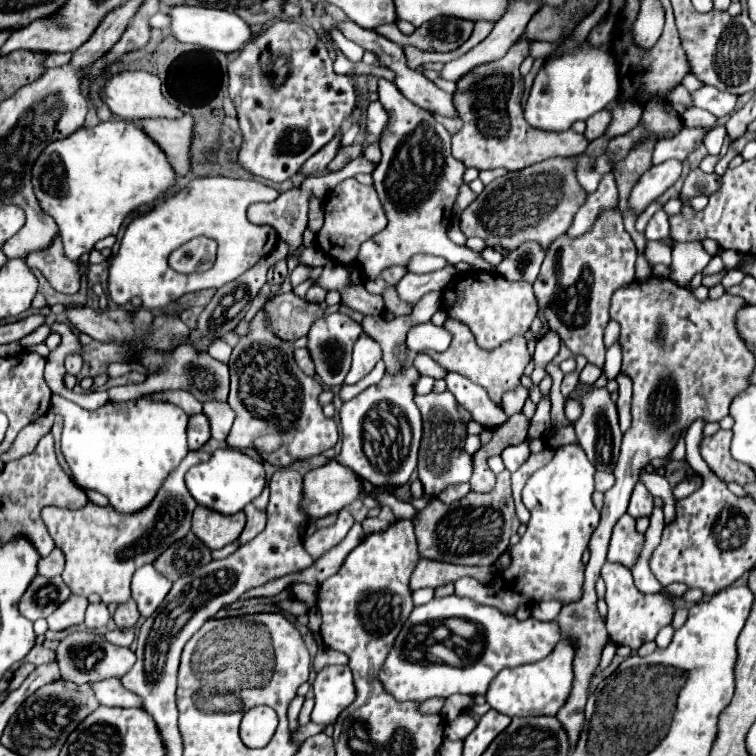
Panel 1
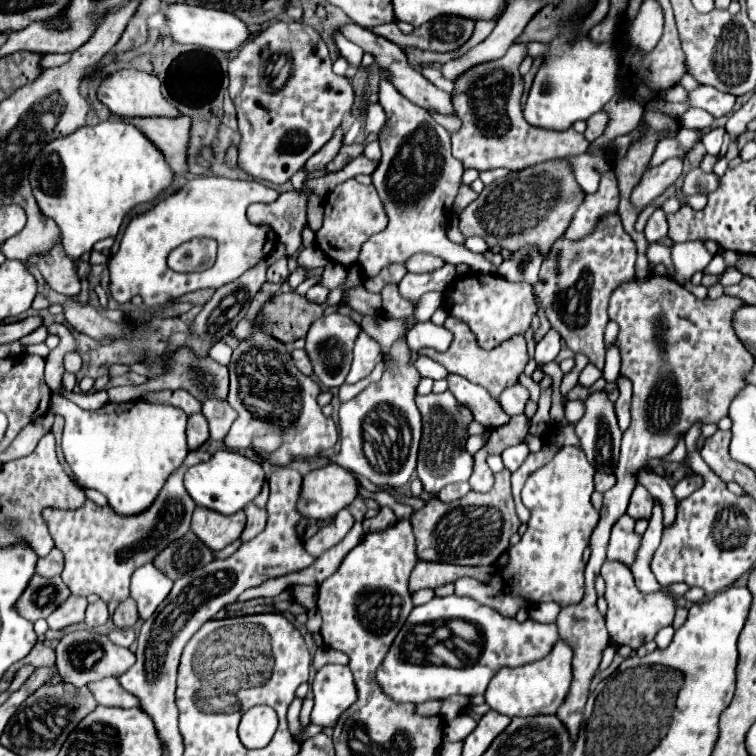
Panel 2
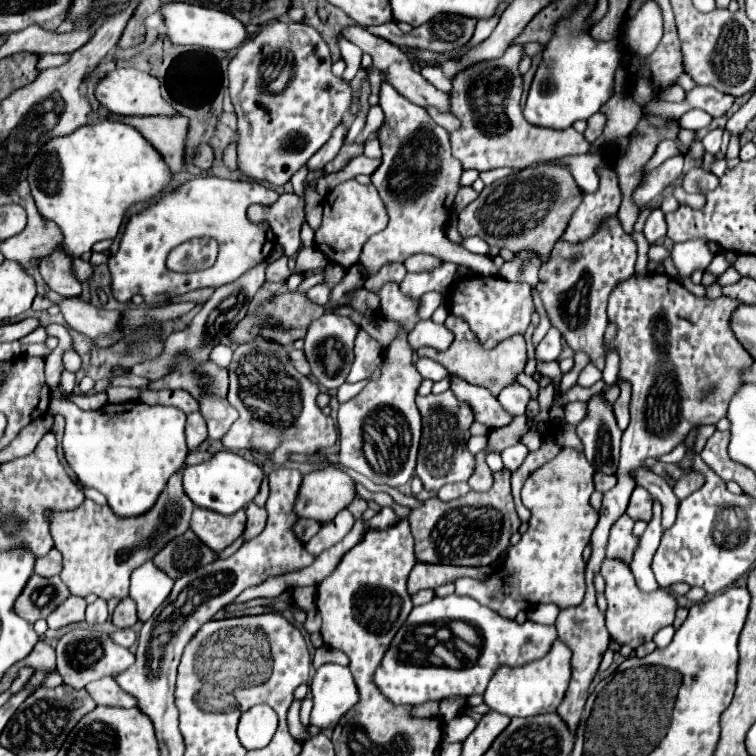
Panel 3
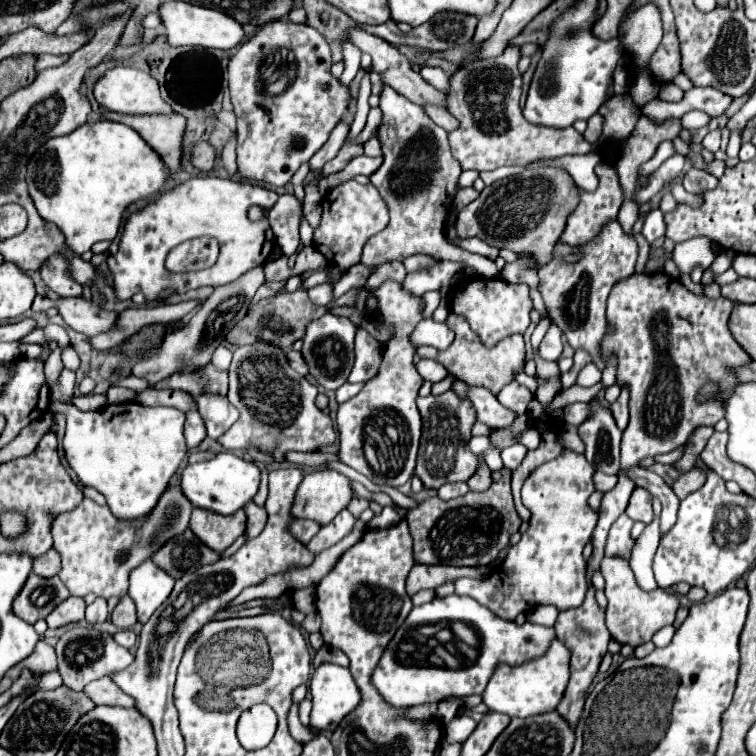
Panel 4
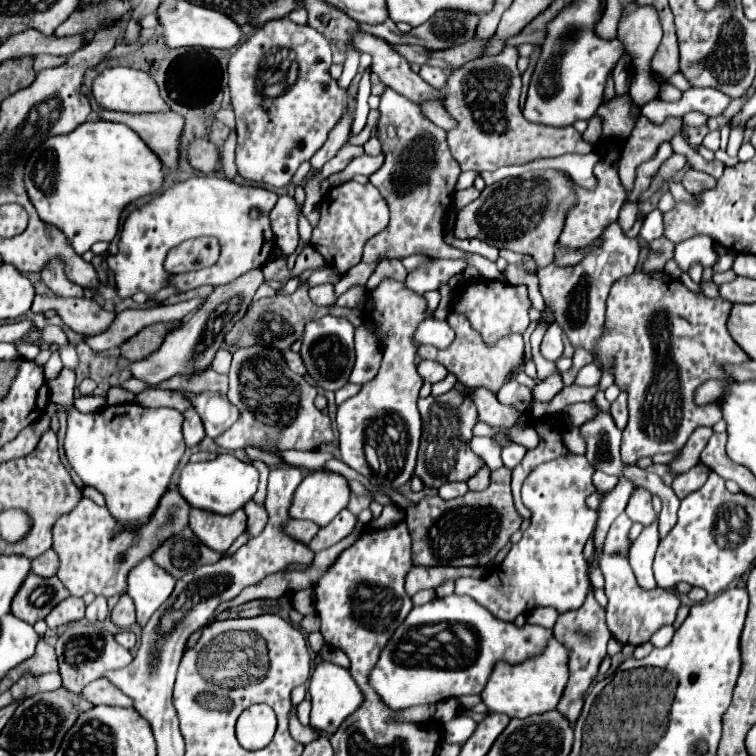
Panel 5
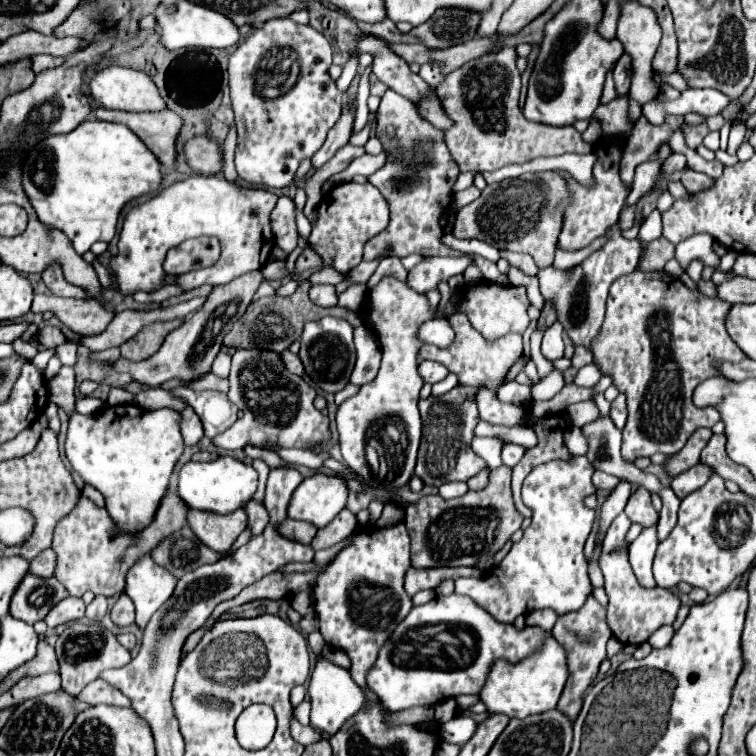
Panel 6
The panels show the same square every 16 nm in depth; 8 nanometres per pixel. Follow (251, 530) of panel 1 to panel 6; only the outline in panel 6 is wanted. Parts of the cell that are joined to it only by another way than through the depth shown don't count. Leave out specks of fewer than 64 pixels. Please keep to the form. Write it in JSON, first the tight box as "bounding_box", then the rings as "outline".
{"bounding_box":[244,500,268,536],"outline":[[[250,500],[244,510],[248,514],[248,528],[250,528],[252,536],[258,536],[268,524],[268,512],[266,512],[264,504],[260,504],[256,500]]]}

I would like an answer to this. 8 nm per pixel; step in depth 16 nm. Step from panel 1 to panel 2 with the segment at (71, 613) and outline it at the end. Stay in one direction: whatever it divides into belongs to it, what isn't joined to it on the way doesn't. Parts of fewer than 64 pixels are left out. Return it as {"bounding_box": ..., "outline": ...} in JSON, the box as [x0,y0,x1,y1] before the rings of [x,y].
{"bounding_box":[46,596,88,630],"outline":[[[70,596],[64,604],[60,604],[46,620],[50,630],[64,630],[72,624],[80,624],[84,622],[84,610],[86,610],[88,602],[82,596]]]}

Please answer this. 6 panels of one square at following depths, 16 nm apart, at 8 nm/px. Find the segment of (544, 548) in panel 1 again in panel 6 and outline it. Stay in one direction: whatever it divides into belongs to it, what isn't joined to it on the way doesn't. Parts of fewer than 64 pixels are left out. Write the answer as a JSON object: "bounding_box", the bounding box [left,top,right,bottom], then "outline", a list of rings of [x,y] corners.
{"bounding_box":[456,456,596,624],"outline":[[[570,456],[568,460],[536,466],[522,486],[522,500],[532,508],[532,524],[492,572],[482,578],[456,580],[456,594],[470,596],[496,620],[508,624],[520,614],[538,608],[554,608],[556,614],[578,610],[592,592],[584,558],[584,544],[596,522],[596,512],[584,504],[584,498],[596,492],[592,474],[594,468],[586,456]]]}

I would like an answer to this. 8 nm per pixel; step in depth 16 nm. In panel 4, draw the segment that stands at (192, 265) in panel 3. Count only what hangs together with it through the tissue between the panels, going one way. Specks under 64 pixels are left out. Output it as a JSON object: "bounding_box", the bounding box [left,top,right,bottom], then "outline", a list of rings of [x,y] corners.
{"bounding_box":[166,238,218,272],"outline":[[[194,238],[176,246],[168,258],[166,268],[170,272],[192,272],[210,268],[218,258],[218,244],[212,238]]]}

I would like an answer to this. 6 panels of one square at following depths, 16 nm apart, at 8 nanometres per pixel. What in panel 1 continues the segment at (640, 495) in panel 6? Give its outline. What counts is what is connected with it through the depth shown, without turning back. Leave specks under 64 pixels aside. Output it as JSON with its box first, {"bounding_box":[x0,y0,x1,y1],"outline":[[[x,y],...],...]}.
{"bounding_box":[628,480,654,518],"outline":[[[638,480],[638,484],[634,486],[632,498],[630,498],[630,506],[628,506],[628,514],[632,514],[634,518],[642,516],[642,514],[650,514],[654,508],[652,504],[652,494],[648,492],[648,488],[644,486],[642,480]]]}

